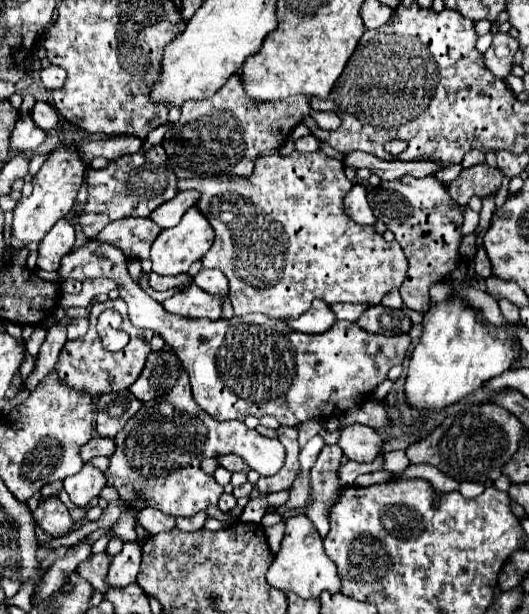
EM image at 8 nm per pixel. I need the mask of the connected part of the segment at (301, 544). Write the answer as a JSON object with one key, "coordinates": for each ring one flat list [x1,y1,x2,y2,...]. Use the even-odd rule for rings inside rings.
{"coordinates":[[298,514,286,520,286,532,284,532,282,546,272,566,268,568,266,580,270,586,278,590,296,592,302,598,320,598,324,590,330,590,334,594,340,592,340,578,336,572,336,564,326,556,324,546,322,546,322,536,318,534,316,526,306,514]]}

